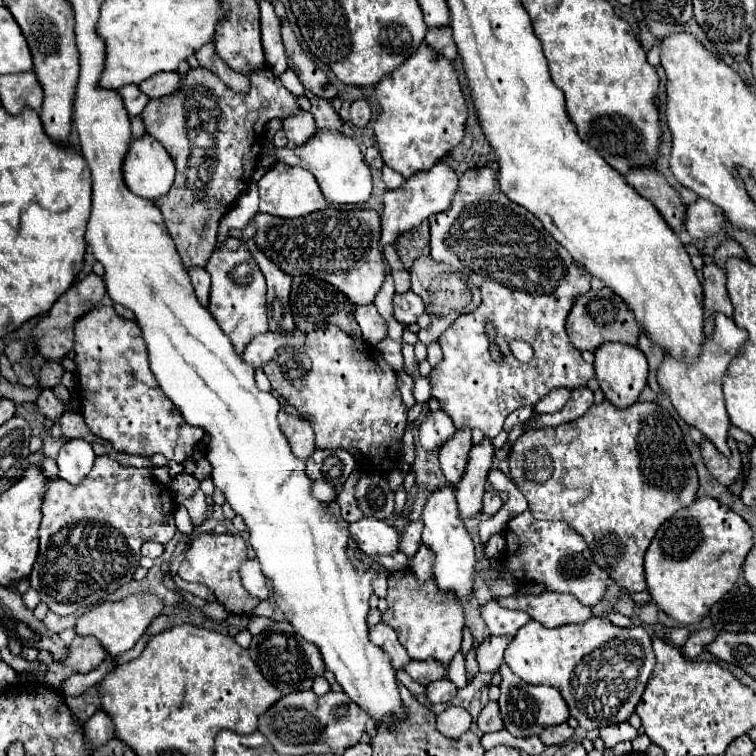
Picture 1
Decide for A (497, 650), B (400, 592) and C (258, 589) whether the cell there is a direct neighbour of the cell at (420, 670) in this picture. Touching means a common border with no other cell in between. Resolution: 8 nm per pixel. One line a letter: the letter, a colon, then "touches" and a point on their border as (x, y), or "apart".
A: apart
B: touches (431, 657)
C: apart

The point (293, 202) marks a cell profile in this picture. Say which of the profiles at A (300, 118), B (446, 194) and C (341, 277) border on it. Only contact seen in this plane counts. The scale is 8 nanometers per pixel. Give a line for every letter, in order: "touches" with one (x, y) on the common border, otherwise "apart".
A: apart
B: apart
C: touches (291, 217)

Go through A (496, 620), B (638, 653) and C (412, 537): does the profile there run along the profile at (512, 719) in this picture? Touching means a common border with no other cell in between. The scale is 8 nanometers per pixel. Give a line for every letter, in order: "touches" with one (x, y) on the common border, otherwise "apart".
A: apart
B: touches (540, 685)
C: apart

